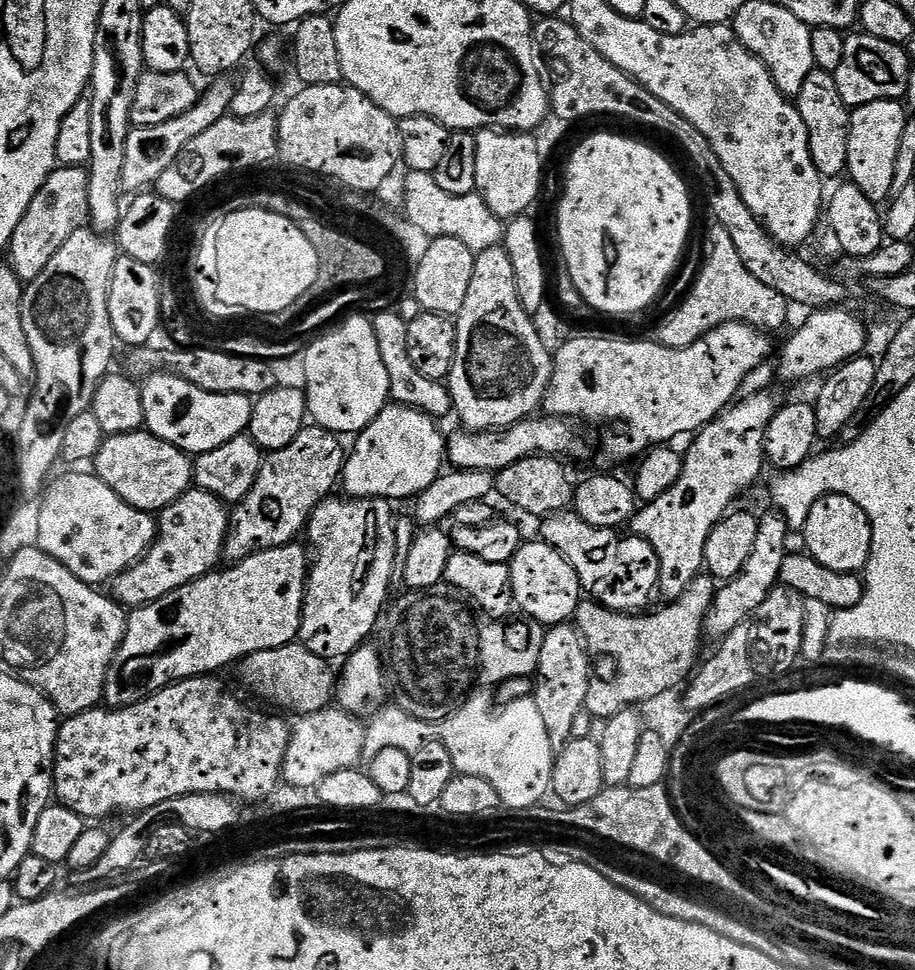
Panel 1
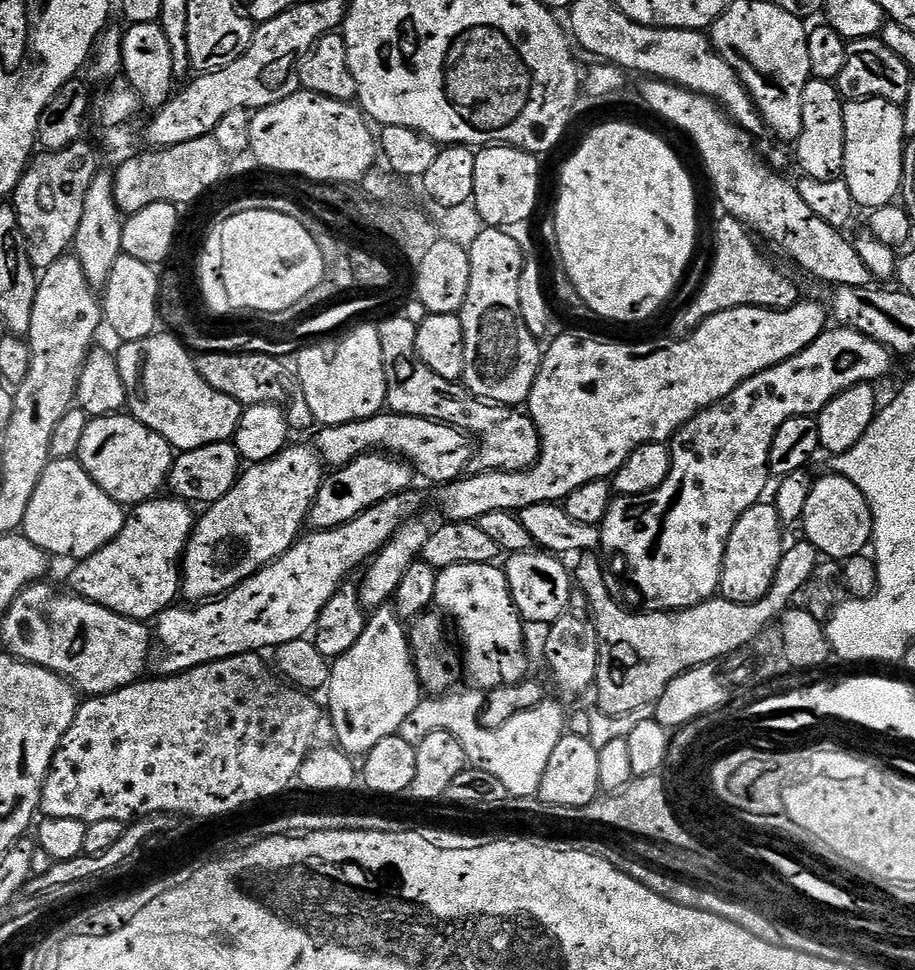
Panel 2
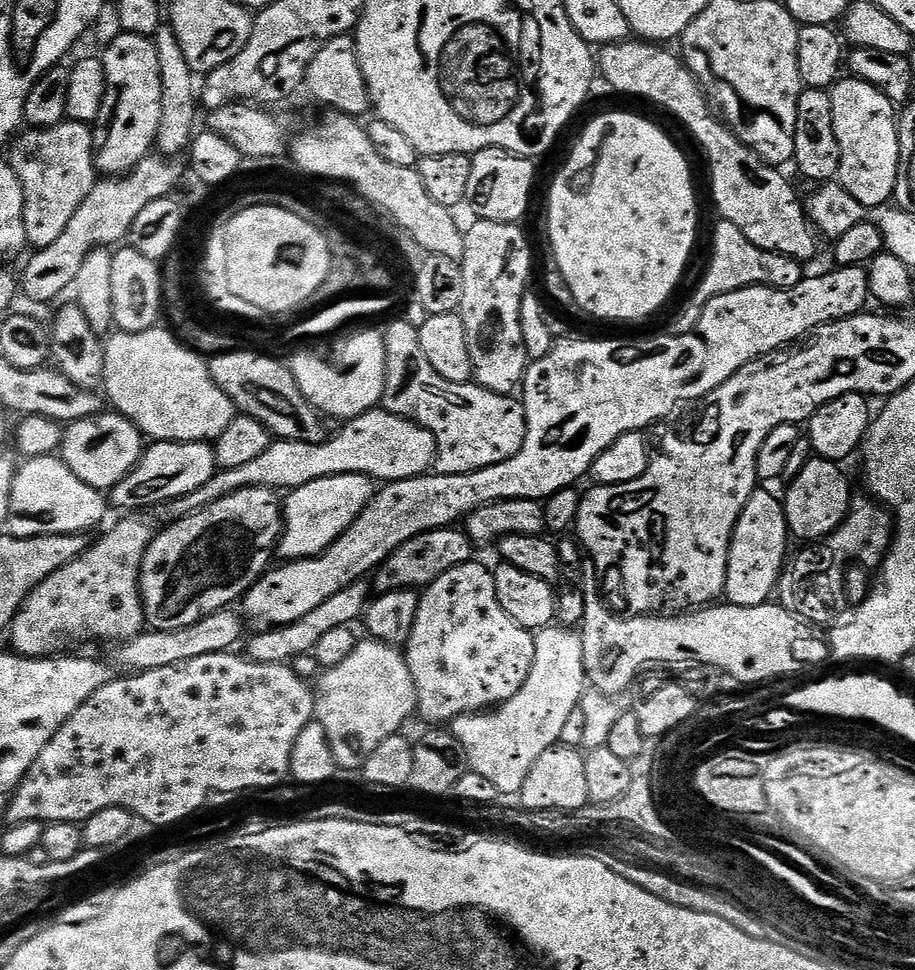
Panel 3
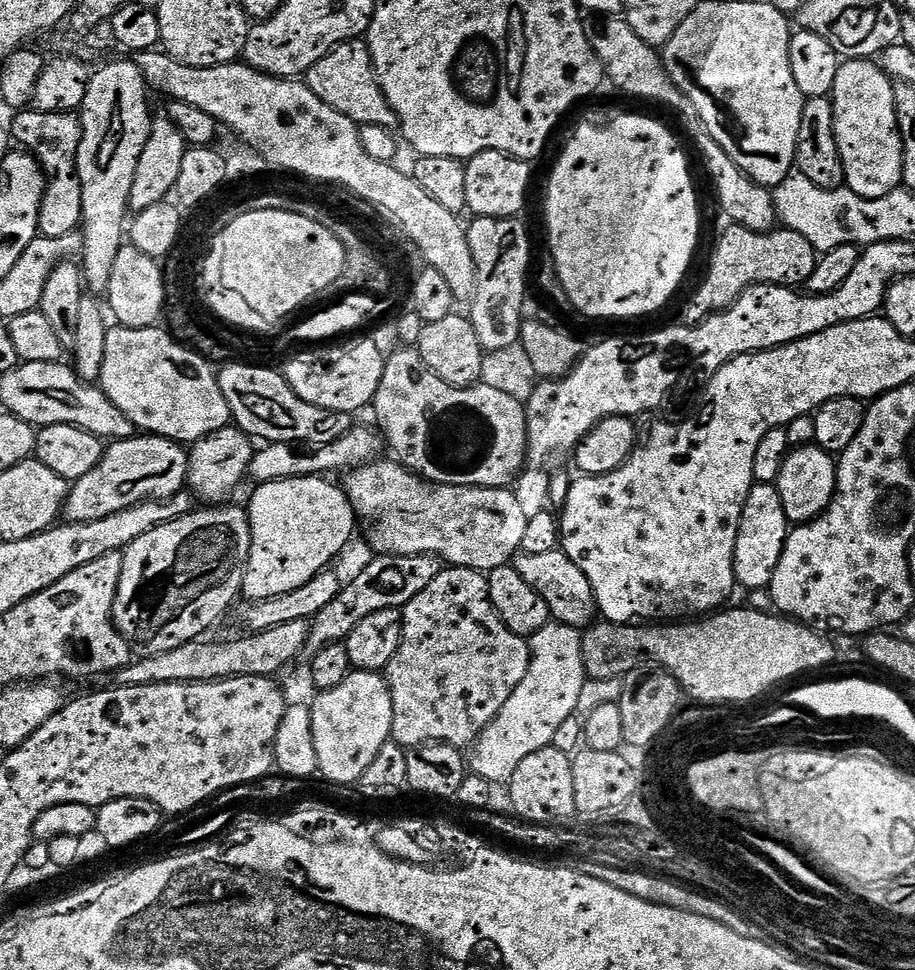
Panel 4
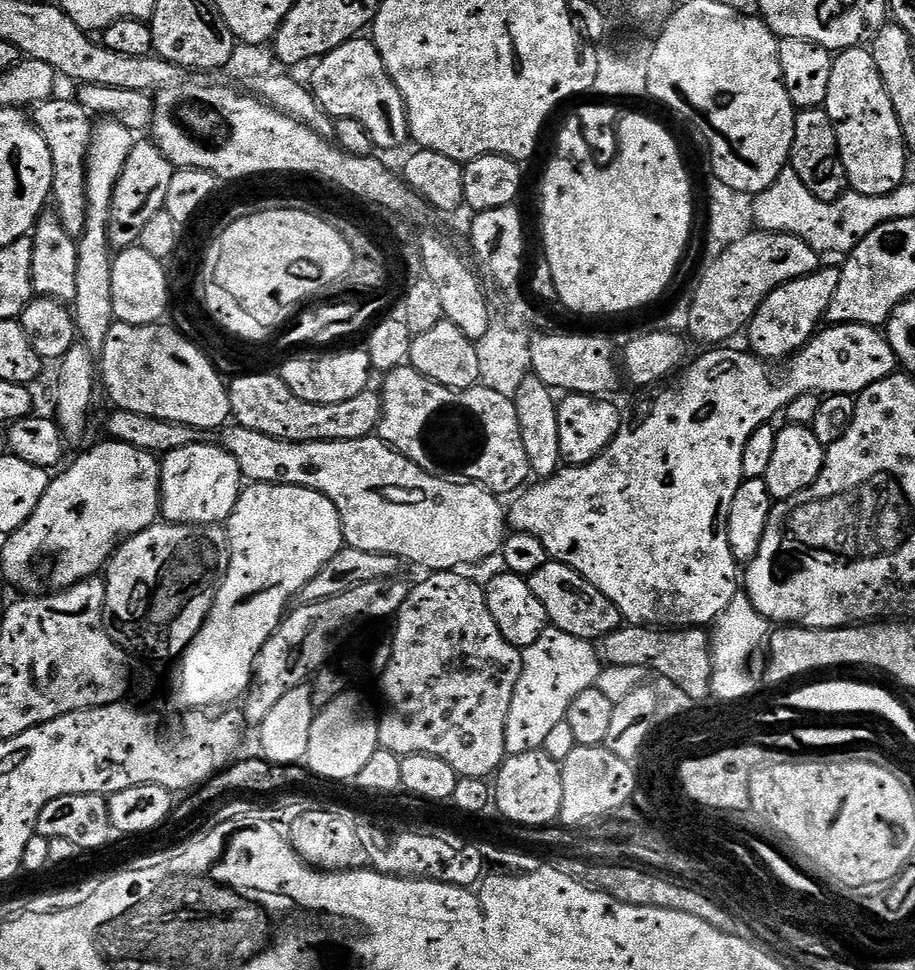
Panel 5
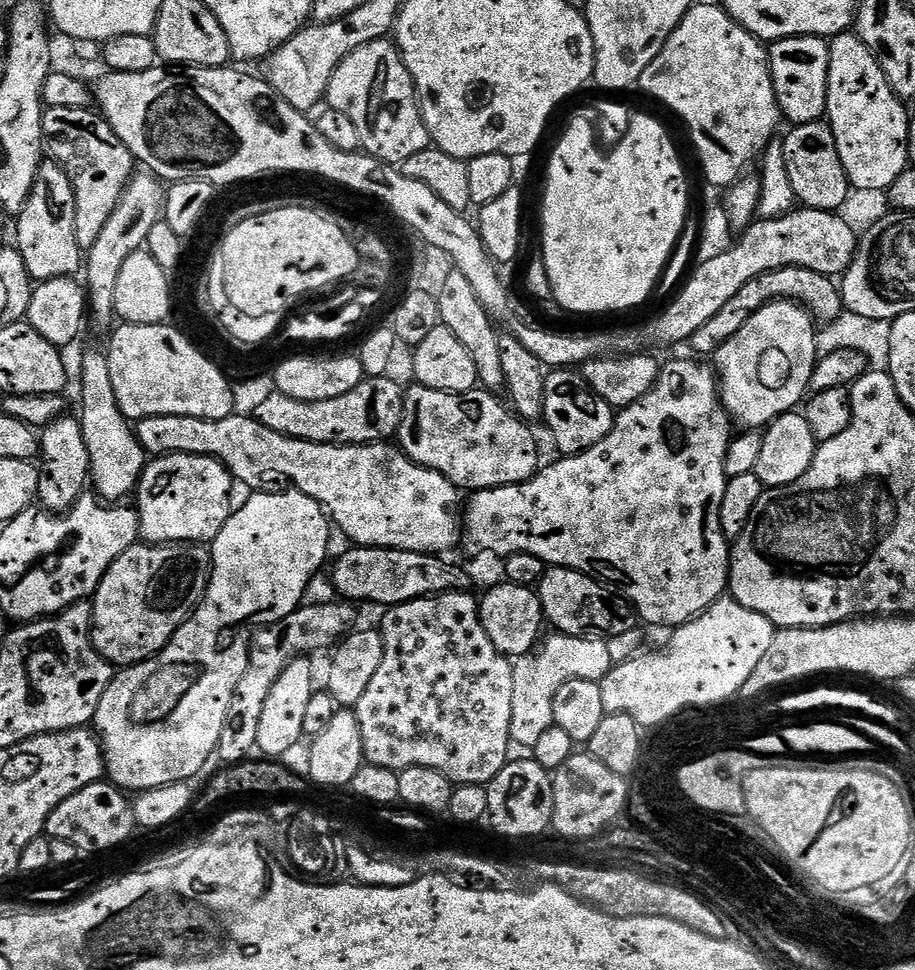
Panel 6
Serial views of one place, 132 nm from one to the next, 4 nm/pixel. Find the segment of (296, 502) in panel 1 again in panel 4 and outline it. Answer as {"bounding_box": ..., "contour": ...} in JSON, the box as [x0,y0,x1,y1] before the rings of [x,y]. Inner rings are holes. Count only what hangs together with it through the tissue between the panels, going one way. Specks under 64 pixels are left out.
{"bounding_box":[112,506,252,653],"contour":[[[204,506],[195,512],[186,514],[174,522],[166,522],[166,526],[158,526],[150,530],[150,534],[142,534],[138,542],[134,542],[129,548],[124,549],[124,561],[122,562],[122,578],[118,582],[118,590],[114,598],[112,607],[112,623],[120,631],[120,635],[128,641],[129,645],[143,650],[145,653],[165,652],[174,650],[174,646],[182,646],[191,640],[201,639],[205,635],[207,628],[212,628],[228,612],[228,607],[236,600],[236,595],[241,595],[244,587],[244,570],[248,567],[248,555],[252,545],[252,531],[248,521],[248,513],[243,507],[228,508],[229,506]]]}

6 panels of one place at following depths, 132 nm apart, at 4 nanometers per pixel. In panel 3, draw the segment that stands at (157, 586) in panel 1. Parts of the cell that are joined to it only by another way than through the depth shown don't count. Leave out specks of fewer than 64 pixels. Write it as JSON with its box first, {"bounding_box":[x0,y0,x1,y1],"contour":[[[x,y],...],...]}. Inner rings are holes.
{"bounding_box":[10,520,154,658],"contour":[[[120,520],[100,541],[89,543],[88,551],[83,552],[74,562],[62,566],[50,578],[46,578],[24,599],[18,614],[12,619],[10,637],[11,651],[17,656],[51,658],[65,651],[60,640],[133,640],[145,631],[144,604],[140,601],[140,567],[142,558],[150,546],[154,535],[144,520]]]}

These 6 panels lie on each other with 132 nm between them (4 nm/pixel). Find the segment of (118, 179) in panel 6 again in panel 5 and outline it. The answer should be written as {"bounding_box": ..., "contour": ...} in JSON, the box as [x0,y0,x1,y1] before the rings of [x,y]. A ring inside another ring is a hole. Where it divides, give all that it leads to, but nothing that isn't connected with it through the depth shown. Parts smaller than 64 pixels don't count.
{"bounding_box":[30,98,94,238],"contour":[[[53,98],[45,104],[35,105],[30,119],[46,138],[46,146],[50,146],[50,158],[54,162],[54,182],[52,196],[54,211],[62,222],[62,230],[74,238],[79,238],[86,226],[86,178],[84,173],[88,162],[88,145],[94,131],[93,117],[75,99],[59,100]]]}

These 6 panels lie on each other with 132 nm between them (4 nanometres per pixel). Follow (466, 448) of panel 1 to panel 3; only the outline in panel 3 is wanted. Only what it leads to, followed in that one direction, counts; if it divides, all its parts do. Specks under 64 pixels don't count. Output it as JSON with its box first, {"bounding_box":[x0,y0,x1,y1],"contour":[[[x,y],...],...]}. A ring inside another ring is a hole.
{"bounding_box":[154,406,436,522],"contour":[[[377,406],[347,421],[336,435],[321,444],[273,439],[272,444],[266,446],[262,454],[258,454],[258,458],[245,462],[243,466],[220,468],[214,474],[214,478],[206,482],[206,486],[198,486],[194,494],[186,494],[182,498],[174,498],[164,504],[155,505],[154,513],[156,512],[157,518],[164,520],[163,522],[175,522],[202,511],[206,506],[222,498],[233,496],[238,490],[247,488],[291,490],[298,486],[306,486],[306,482],[338,474],[367,476],[373,482],[409,480],[415,476],[425,475],[435,462],[436,443],[421,424],[390,414],[384,411],[383,407]]]}

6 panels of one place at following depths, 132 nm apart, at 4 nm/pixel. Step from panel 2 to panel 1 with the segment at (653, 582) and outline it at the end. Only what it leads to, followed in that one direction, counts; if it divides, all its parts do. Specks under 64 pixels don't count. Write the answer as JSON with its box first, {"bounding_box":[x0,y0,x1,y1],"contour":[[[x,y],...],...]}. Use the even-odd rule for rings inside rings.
{"bounding_box":[630,392,778,601],"contour":[[[756,392],[742,400],[725,408],[716,419],[695,433],[693,440],[696,441],[689,446],[688,452],[683,453],[684,466],[678,482],[657,500],[647,501],[630,521],[633,534],[648,540],[653,554],[660,559],[660,588],[664,591],[665,601],[677,600],[686,586],[690,586],[690,582],[705,571],[704,551],[710,530],[714,530],[718,521],[728,515],[733,507],[732,500],[738,499],[759,478],[760,471],[766,468],[764,435],[774,418],[778,401],[768,392]]]}

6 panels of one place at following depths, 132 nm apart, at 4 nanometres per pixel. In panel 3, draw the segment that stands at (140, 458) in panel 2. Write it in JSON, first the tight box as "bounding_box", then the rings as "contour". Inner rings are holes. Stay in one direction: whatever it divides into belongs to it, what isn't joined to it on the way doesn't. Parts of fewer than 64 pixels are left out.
{"bounding_box":[58,410,145,490],"contour":[[[104,410],[99,416],[71,421],[64,428],[58,455],[78,478],[82,478],[82,482],[86,482],[86,486],[110,490],[134,470],[145,447],[145,437],[132,421],[115,410]]]}

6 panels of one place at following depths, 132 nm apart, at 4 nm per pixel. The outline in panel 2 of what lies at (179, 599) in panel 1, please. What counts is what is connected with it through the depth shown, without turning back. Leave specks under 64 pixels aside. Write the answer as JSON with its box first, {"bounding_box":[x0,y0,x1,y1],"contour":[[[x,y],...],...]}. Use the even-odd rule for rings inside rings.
{"bounding_box":[150,490,420,676],"contour":[[[409,490],[407,492],[397,492],[396,495],[386,498],[382,502],[378,502],[373,508],[368,508],[360,515],[356,516],[350,522],[345,524],[339,524],[337,528],[322,528],[319,530],[309,531],[307,534],[301,535],[297,539],[296,543],[291,548],[286,549],[278,559],[273,560],[271,564],[266,565],[265,568],[260,569],[259,572],[254,573],[250,578],[246,578],[239,584],[237,588],[232,588],[229,592],[225,592],[223,596],[201,603],[199,606],[184,606],[188,608],[180,608],[181,606],[173,606],[171,608],[165,608],[154,621],[154,643],[150,649],[150,668],[156,676],[177,676],[180,672],[185,672],[191,668],[197,668],[203,664],[209,664],[215,660],[221,660],[222,658],[230,658],[231,656],[247,656],[249,654],[260,654],[265,650],[263,648],[269,648],[269,650],[275,650],[280,647],[281,644],[286,642],[294,642],[295,640],[304,640],[315,629],[316,619],[318,614],[326,606],[326,602],[336,593],[337,588],[341,587],[343,580],[358,564],[364,566],[371,561],[372,557],[377,552],[381,552],[384,549],[384,544],[388,541],[401,523],[409,518],[415,517],[416,512],[420,508],[420,500],[415,496],[415,491]]]}

